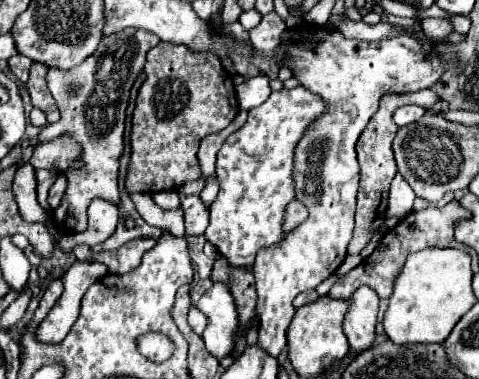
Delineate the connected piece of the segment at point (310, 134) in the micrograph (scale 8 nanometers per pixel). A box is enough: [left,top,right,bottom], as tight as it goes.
[253,23,443,357]

